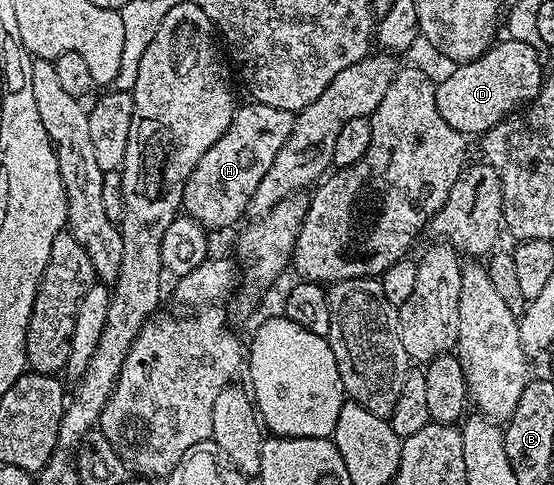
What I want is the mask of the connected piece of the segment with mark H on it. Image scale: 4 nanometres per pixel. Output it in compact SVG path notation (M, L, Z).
M259 103L247 104L241 104L237 108L234 119L230 127L226 127L222 139L218 139L218 143L214 143L214 147L210 147L210 151L206 151L202 159L198 159L198 167L194 167L190 179L184 184L183 212L209 231L224 229L227 225L234 224L240 216L245 216L254 191L258 191L258 183L262 183L262 175L270 171L270 163L274 163L274 155L282 151L282 143L286 143L292 130L294 114L290 111Z

